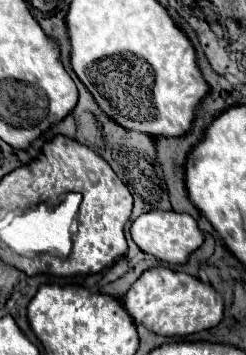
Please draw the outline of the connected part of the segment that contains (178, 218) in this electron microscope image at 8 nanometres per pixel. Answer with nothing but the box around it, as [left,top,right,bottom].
[130,211,204,265]

